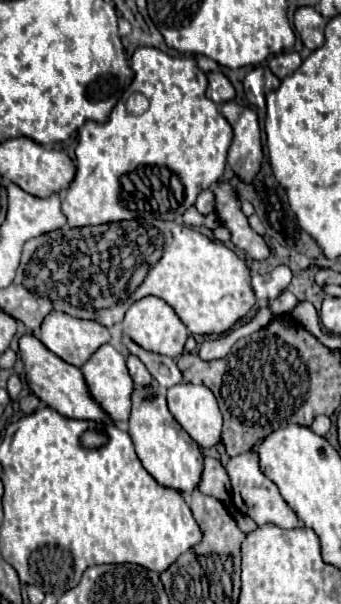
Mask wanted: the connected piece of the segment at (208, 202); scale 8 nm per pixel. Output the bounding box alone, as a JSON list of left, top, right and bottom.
[195,190,215,214]

